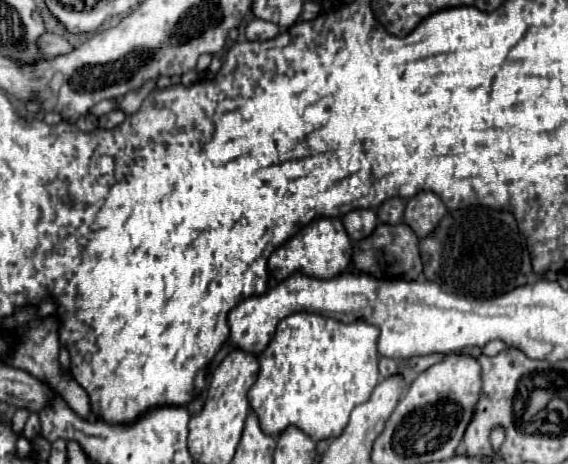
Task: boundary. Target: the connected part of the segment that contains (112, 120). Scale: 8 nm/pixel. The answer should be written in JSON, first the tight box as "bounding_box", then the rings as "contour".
{"bounding_box":[98,110,125,129],"contour":[[[121,110],[112,111],[106,116],[99,118],[98,127],[104,129],[116,127],[125,120],[125,117],[125,114]]]}

